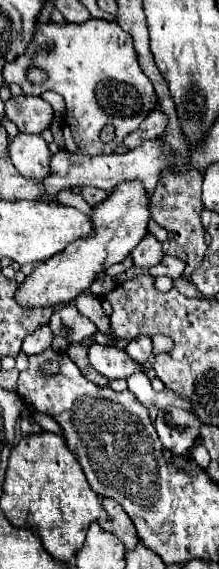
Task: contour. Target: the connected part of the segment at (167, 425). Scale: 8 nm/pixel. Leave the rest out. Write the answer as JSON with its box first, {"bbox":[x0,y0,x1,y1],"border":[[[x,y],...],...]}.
{"bbox":[155,408,201,454],"border":[[[167,408],[159,410],[155,418],[155,428],[163,446],[173,454],[185,454],[193,440],[199,436],[201,422],[197,416],[181,410],[181,408]]]}

